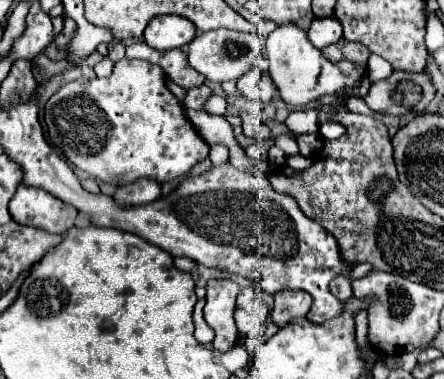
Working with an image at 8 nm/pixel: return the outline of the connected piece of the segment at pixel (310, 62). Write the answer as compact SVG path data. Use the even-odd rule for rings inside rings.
M294 24L278 26L268 38L266 38L266 56L268 56L268 72L278 88L280 98L288 106L306 106L310 102L316 102L322 96L366 96L370 90L370 78L366 64L354 64L354 62L340 62L334 64L326 60L318 48L314 48L306 36L304 30L296 28Z

